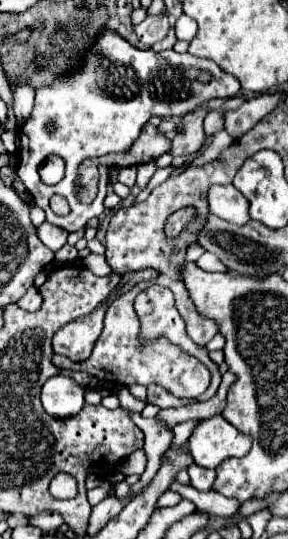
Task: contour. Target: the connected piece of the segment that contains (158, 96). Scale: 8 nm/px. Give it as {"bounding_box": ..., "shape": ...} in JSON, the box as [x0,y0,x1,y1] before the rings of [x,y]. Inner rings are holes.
{"bounding_box":[18,29,240,231],"shape":[[[106,29],[102,33],[100,41],[96,41],[96,45],[88,51],[88,55],[84,59],[84,67],[80,71],[72,73],[72,81],[60,81],[60,85],[50,85],[48,89],[38,89],[36,91],[36,103],[34,103],[32,117],[20,129],[22,139],[20,139],[18,177],[24,181],[26,189],[34,197],[34,205],[44,209],[48,223],[58,225],[64,231],[84,229],[90,219],[100,217],[104,213],[104,209],[106,209],[104,207],[106,193],[102,193],[102,191],[108,189],[108,169],[106,169],[106,165],[98,167],[100,177],[98,177],[98,195],[96,195],[96,199],[92,203],[80,203],[78,193],[76,193],[78,191],[76,181],[78,181],[80,163],[84,163],[86,159],[92,159],[92,157],[100,157],[100,155],[110,153],[110,151],[124,151],[128,145],[132,145],[132,139],[136,139],[140,135],[140,129],[148,123],[148,119],[152,115],[162,117],[162,101],[170,101],[172,111],[190,111],[192,103],[204,103],[204,101],[218,99],[218,97],[220,99],[230,99],[230,97],[236,97],[238,91],[240,91],[240,81],[236,81],[236,77],[224,73],[212,59],[200,59],[200,57],[194,57],[190,53],[176,53],[172,49],[170,51],[160,51],[160,53],[154,53],[152,49],[142,51],[142,49],[132,47],[118,33]],[[200,71],[208,71],[212,75],[212,81],[208,85],[202,85],[202,83],[196,81]],[[50,155],[58,155],[66,163],[66,175],[56,185],[44,184],[38,173],[38,165]],[[54,193],[64,195],[68,199],[68,205],[72,209],[70,215],[60,217],[48,207],[48,201],[50,201],[50,197]]]}

